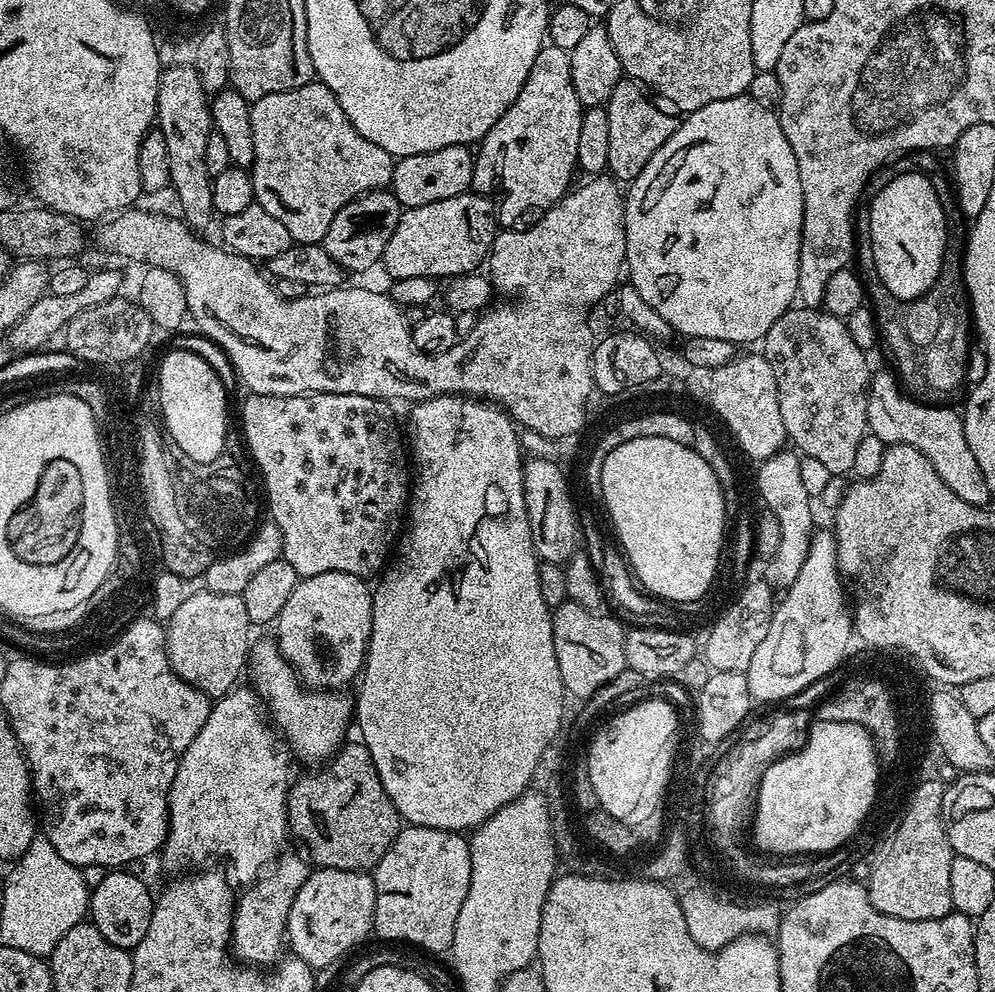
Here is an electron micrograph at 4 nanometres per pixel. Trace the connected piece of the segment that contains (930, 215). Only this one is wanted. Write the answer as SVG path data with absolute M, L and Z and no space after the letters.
M913 170L893 176L879 185L872 204L867 205L870 214L870 238L876 267L876 279L894 298L917 300L925 296L940 277L944 265L944 248L948 244L948 219L943 214L932 178L923 171Z

